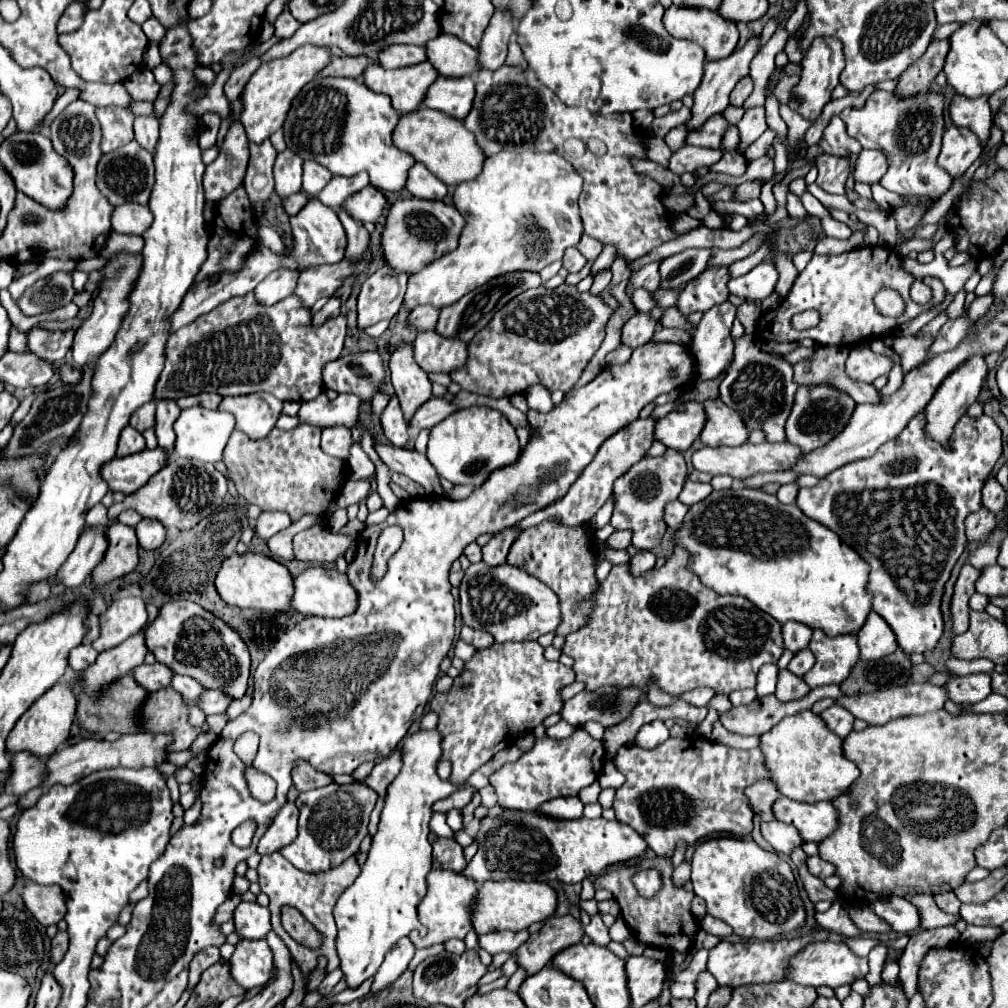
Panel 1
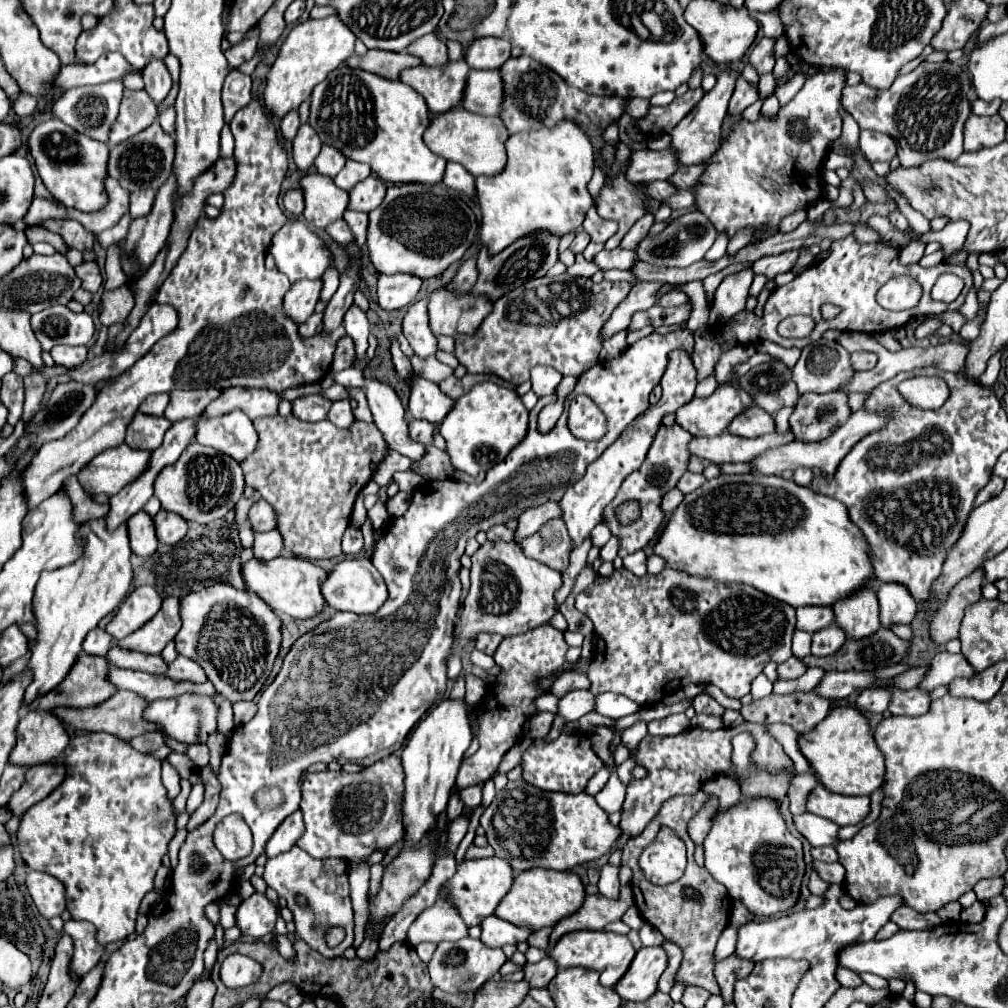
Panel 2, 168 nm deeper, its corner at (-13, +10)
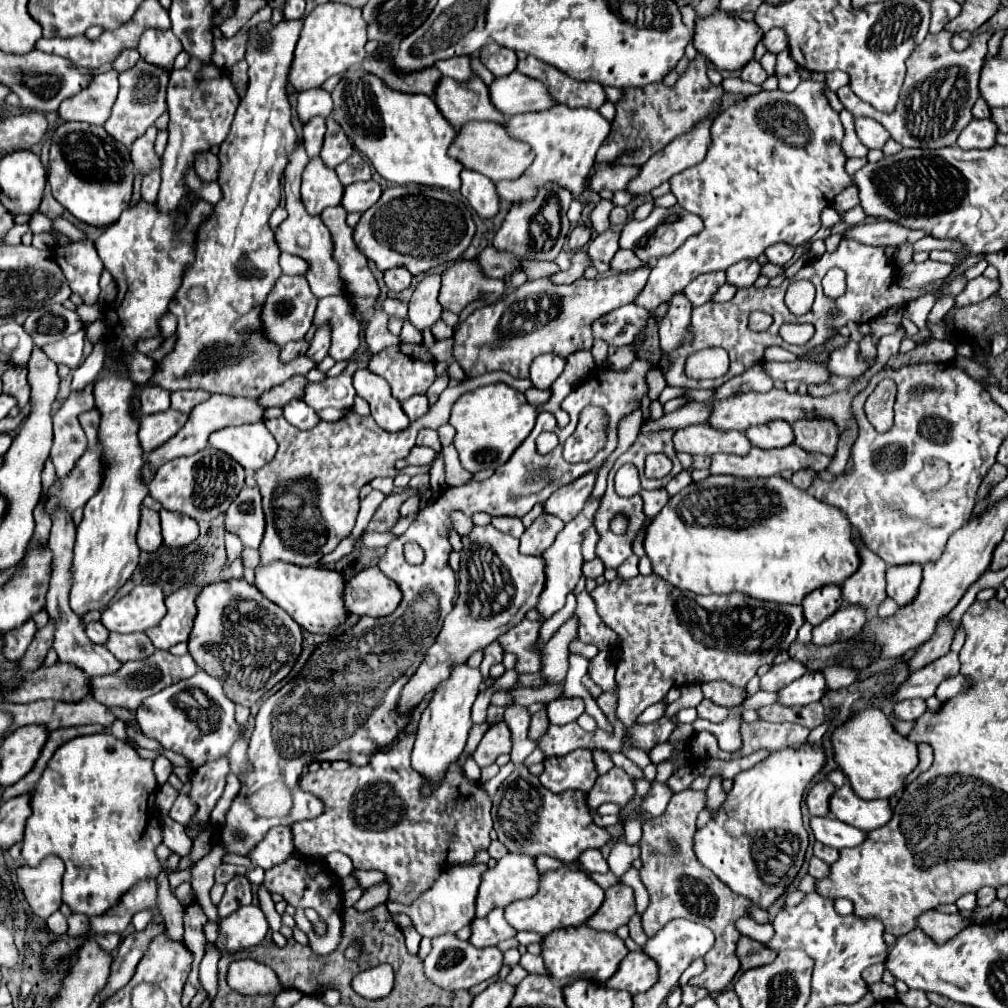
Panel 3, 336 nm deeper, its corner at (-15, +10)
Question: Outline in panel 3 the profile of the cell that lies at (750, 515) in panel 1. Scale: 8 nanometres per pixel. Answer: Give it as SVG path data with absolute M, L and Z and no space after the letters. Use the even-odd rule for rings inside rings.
M709 475L707 479L703 479L699 483L687 485L675 497L671 497L669 503L651 519L651 523L645 529L643 549L645 549L647 557L651 559L653 573L659 575L661 579L665 579L667 583L671 583L673 587L689 589L689 591L693 591L697 595L711 595L711 593L731 595L731 593L743 593L743 595L749 595L749 597L759 599L759 601L791 603L791 605L799 605L803 601L803 597L809 595L815 589L829 584L841 585L859 567L859 549L857 549L857 545L853 541L851 523L847 521L847 517L843 515L843 511L839 511L837 507L831 507L831 505L815 499L809 491L797 489L791 481L787 481L787 479L779 477L779 475L765 477L765 479L759 479L759 477L757 479L739 479L739 477L731 477L731 475Z

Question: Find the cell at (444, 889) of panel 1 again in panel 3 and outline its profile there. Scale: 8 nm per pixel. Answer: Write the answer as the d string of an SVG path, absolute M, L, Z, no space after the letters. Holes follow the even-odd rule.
M511 853L483 873L477 895L477 917L485 917L495 907L507 907L513 901L533 897L539 889L541 873L533 857Z

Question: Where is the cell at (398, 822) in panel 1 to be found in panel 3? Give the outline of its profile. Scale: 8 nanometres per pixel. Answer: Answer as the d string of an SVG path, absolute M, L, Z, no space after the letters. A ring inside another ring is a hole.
M463 663L463 665L453 665L451 675L433 689L433 697L421 715L417 727L417 741L411 755L413 767L419 769L419 773L423 773L427 783L439 783L447 767L463 753L469 729L473 725L471 705L479 693L481 681L483 681L481 671L477 667L469 667Z

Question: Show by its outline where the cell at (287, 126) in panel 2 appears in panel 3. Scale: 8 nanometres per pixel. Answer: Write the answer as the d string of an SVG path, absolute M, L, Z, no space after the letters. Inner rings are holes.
M313 87L299 95L297 113L303 123L307 123L311 117L317 117L317 115L327 117L331 111L333 111L333 99L331 99L331 93L325 91L323 87Z

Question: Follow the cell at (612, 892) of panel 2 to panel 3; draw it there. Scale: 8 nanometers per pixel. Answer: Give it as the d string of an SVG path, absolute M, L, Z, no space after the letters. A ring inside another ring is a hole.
M625 839L617 841L611 849L611 855L609 855L609 867L611 871L621 877L629 867L631 867L631 861L639 857L639 845L629 845Z

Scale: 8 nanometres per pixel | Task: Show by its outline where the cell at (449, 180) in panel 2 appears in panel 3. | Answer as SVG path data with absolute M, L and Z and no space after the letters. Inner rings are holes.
M463 171L463 187L461 187L461 195L467 197L469 205L477 211L479 217L483 219L491 219L499 213L499 193L495 189L495 183L489 181L485 175L477 173L477 171Z

